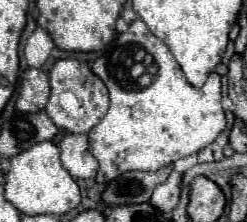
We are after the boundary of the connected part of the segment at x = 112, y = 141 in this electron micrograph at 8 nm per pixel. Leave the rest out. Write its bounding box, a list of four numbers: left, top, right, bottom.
[89,18,225,184]

